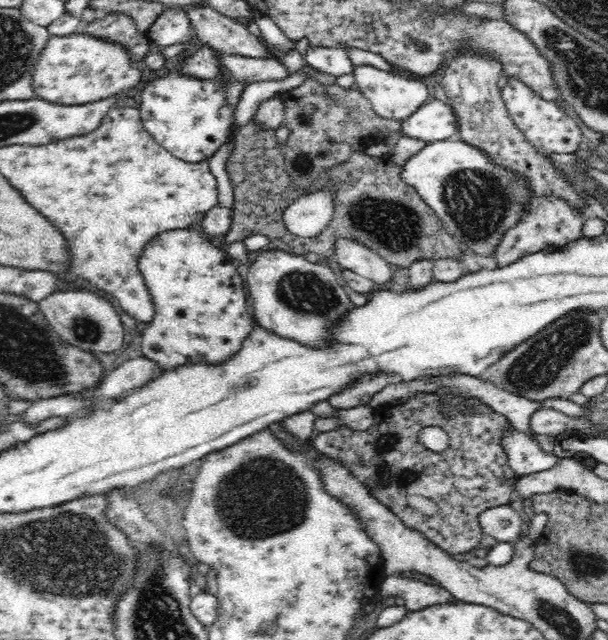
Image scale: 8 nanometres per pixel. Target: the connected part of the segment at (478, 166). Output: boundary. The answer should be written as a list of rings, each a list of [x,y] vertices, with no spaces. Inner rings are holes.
[[[448,138],[431,142],[410,157],[401,168],[400,177],[404,184],[414,189],[420,199],[435,211],[449,228],[450,235],[454,235],[464,247],[467,246],[467,249],[486,257],[492,257],[492,251],[500,241],[502,233],[512,229],[514,221],[518,223],[518,219],[522,217],[522,209],[528,205],[528,198],[531,195],[518,176],[514,176],[506,168],[488,162],[488,157],[484,156],[482,150],[462,140]]]

